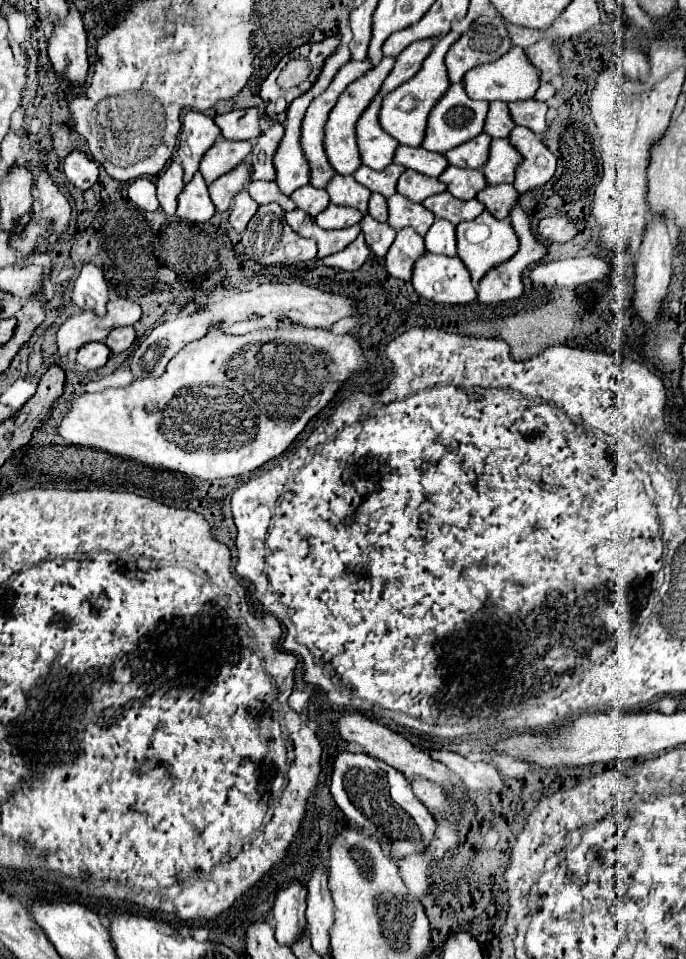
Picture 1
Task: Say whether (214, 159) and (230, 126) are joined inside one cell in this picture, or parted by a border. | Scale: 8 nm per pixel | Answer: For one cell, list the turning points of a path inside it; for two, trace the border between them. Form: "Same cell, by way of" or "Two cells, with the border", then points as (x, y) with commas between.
Two cells, with the border (221, 136), (221, 138), (227, 139), (229, 142), (253, 142)

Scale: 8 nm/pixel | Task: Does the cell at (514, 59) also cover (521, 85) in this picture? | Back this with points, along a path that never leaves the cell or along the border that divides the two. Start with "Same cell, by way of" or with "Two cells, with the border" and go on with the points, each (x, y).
Same cell, by way of (515, 72)

